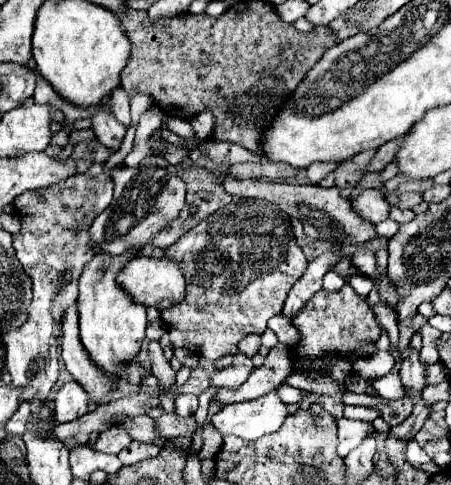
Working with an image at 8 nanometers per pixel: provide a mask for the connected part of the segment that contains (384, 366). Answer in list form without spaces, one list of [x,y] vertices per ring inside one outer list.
[[[391,351],[381,352],[381,354],[373,354],[369,358],[361,358],[353,362],[353,370],[361,376],[361,378],[381,378],[387,375],[395,364],[395,358]]]

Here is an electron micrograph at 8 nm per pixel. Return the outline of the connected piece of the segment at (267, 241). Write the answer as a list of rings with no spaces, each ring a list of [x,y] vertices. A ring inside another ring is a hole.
[[[241,198],[223,206],[223,210],[217,210],[215,214],[207,216],[199,226],[189,230],[177,244],[165,250],[165,258],[177,260],[187,282],[183,302],[171,310],[161,312],[161,320],[169,326],[171,342],[175,344],[175,348],[185,348],[197,356],[211,360],[221,356],[235,356],[232,366],[217,371],[211,377],[212,386],[237,389],[247,380],[253,369],[253,363],[251,358],[239,352],[239,340],[245,338],[247,334],[265,332],[267,320],[275,314],[281,314],[289,290],[305,272],[307,260],[291,232],[293,232],[291,220],[287,212],[281,212],[281,208],[269,204],[267,200]]]

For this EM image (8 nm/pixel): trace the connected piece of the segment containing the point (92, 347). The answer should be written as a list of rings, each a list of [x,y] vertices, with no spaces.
[[[127,252],[123,256],[113,256],[109,262],[109,268],[103,270],[103,262],[109,256],[95,254],[95,258],[85,266],[81,278],[79,278],[79,328],[81,328],[81,342],[85,350],[89,352],[89,358],[109,376],[117,376],[119,364],[129,364],[135,360],[135,356],[141,352],[141,342],[145,338],[145,326],[147,326],[147,308],[141,304],[135,304],[131,296],[125,296],[125,290],[121,290],[115,282],[117,272],[123,268],[125,262],[135,258],[135,252]]]

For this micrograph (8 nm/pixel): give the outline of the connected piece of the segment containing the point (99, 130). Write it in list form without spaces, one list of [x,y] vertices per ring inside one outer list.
[[[95,106],[93,110],[97,112],[97,114],[93,114],[93,130],[95,130],[97,140],[113,152],[119,150],[123,136],[125,136],[125,128],[103,106]]]

